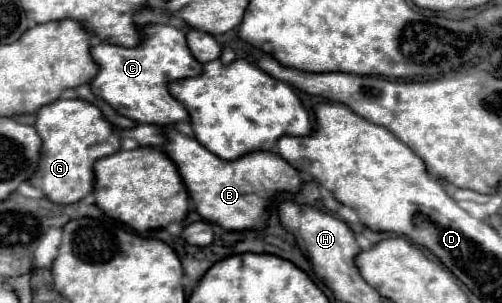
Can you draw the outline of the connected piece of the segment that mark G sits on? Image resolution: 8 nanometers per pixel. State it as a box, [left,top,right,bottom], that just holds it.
[27,99,119,205]

